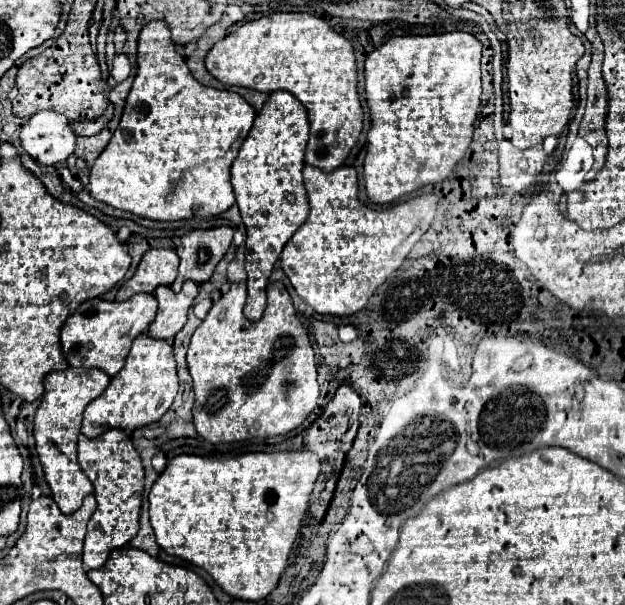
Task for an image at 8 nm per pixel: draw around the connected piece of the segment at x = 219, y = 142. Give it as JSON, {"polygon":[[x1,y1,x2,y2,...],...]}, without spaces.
{"polygon":[[151,21,139,33,139,45,137,45,137,75,135,75,133,87,131,87,131,91,127,95,127,103,125,103,125,111,123,111,119,129,113,133,109,145,97,157,97,161,95,161,93,169,91,169,91,175,89,175,89,193,91,193,93,199,103,201,103,203,107,203,107,205,111,205,115,209,123,209,123,211,135,213,139,217,155,219,155,221,177,221,177,219,219,215,219,213,227,211,235,203,233,187,231,187,231,181,229,181,229,167,235,161,241,143,245,141,245,137,247,137,247,133,249,133,249,129,253,125,253,119,255,119,255,111,253,111,253,107,241,95,237,95,233,91,219,91,219,89,201,85,189,73,189,67,187,67,185,59,175,51,175,45,173,45,171,35,169,35,169,29,167,29,167,23,163,23,163,21]]}

